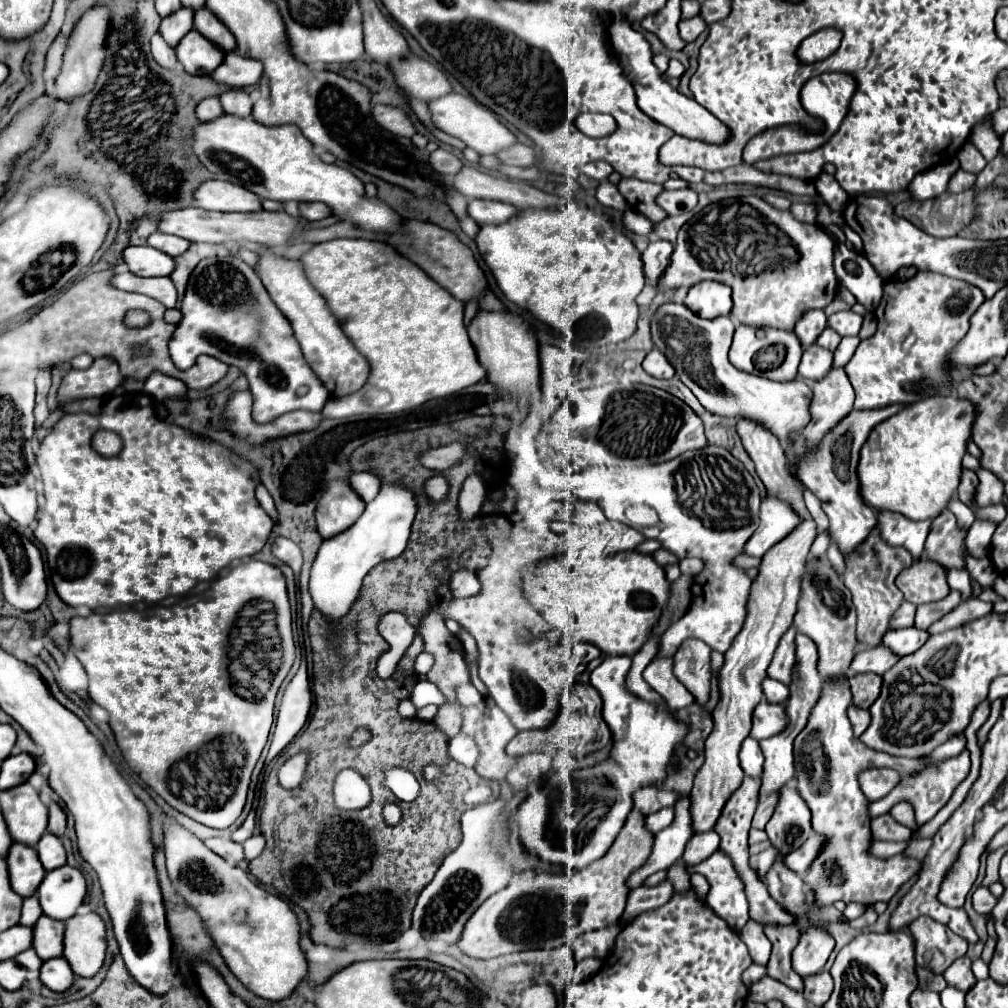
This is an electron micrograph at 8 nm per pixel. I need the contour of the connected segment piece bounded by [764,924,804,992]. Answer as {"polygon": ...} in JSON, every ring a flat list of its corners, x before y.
{"polygon":[[766,926,764,934,772,942,772,956,768,962,768,974,786,984,788,988,802,992,804,982,802,978,792,970,792,950,798,944,798,928,788,926]]}

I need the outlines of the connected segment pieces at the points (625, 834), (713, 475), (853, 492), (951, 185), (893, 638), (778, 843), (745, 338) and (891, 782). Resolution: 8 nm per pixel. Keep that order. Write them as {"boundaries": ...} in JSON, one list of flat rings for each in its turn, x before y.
{"boundaries":[[[632,810,610,852,578,872,564,876,522,872,504,890,490,896,466,922,458,948,470,958,496,958,532,948,558,948,582,932,616,924,626,906,626,878,646,862,654,836,644,828,644,816]],[[704,446,700,450,684,452,682,456,662,462,662,464,648,464,648,466,590,466,578,474,564,474,562,470,546,470,542,480,538,480,538,488,534,488,534,494,548,496,552,500,564,500,566,492,570,490,574,496,582,500,596,500,598,506,604,510,606,518,618,520,628,524,630,528,638,528,646,538,654,538,662,544,662,548,670,550,678,558,696,556,704,562,704,570,694,578,692,584,692,606,686,610,682,620,672,624,660,644,658,656,672,656,678,650,678,644,682,640,688,640,690,636,704,640,710,644,716,652,726,652,738,632,742,630,742,624,746,620,746,604,750,596,750,584,744,568,738,568,732,564,732,560,738,554,744,554,744,544,750,540,754,530,760,524,758,510,760,510,760,490,756,486,756,480,752,474,744,468,740,460,736,460,726,448,720,446]],[[890,406,890,408,880,408,880,410,868,410,868,412,852,410,844,420,844,444,838,444,836,440,824,440,818,452,806,454,800,462,800,470,798,470,800,480,808,490,812,490,824,502,822,508,830,518,828,534,832,542,838,544,838,550,844,556,852,554,870,536,872,528,876,526,874,510,860,496,860,480,856,474,860,448,866,442,870,430,882,420,896,414,900,408,902,406]],[[962,168,950,178,950,182,948,182,948,192,950,194,958,194,958,192,964,192,964,190,968,190,968,188,972,188,972,174,970,172,964,172]],[[912,626,912,628,904,628,904,630,902,628,900,630,888,630,884,634,882,644,900,656,908,656,908,654,916,652,920,646,924,646,926,640,928,640,928,632]],[[794,788,780,790,780,802,774,816,766,824,766,834,780,854,800,848,810,836,810,810]],[[740,324,734,332,734,342,730,348,730,362,738,370,744,370,762,378,770,378,776,382,788,382,796,378,800,356,802,356,802,346,798,336,794,336,794,332,776,330,768,326,754,328,754,326]],[[876,768,876,770,864,770,858,780,866,798,876,800,886,796,896,786,896,782,900,780,900,774,892,768]]]}

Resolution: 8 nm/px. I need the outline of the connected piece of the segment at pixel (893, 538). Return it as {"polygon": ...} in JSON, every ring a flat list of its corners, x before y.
{"polygon":[[878,512,878,530,882,540,892,546,906,548,914,558,924,552,924,542,930,532,930,520,910,520,898,512]]}

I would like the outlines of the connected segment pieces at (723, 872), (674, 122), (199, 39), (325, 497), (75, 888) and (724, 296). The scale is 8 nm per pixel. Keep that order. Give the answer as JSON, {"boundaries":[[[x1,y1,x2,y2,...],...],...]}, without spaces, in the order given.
{"boundaries":[[[716,850,704,862,696,866,686,866,686,872,698,872,708,878,710,908,714,908,714,912,722,920,726,920,730,928,734,928,736,932,742,930,742,926,748,922,748,900,744,894,744,884,742,880,738,880,738,872,734,872,730,858,722,850]],[[608,16,606,18,606,30,610,36,610,44,614,50,622,50,622,68,626,78,632,82,636,96,638,96,638,106,642,112,646,112,650,118,656,122,672,128,676,134,692,138,692,140,702,140,708,144,722,144,724,140,730,140,730,128,722,124,714,114,710,114,704,106,700,106,694,98,688,98,680,94,676,88,672,88,658,68,652,64,652,50,650,44,644,40,644,36,632,28,632,24,624,16]],[[190,30,176,46,176,56,188,74,206,76,222,64,224,50,204,38,198,30]],[[334,480,318,499,315,512,317,530,323,539,329,539,348,530,360,518,362,510,364,502,352,492,348,482]],[[66,864,50,870,36,894,46,916,54,920,68,920,76,914,76,908,86,896,86,880,76,868]],[[700,282,690,288,684,304,702,318,718,318,732,312,732,288,720,282]]]}

